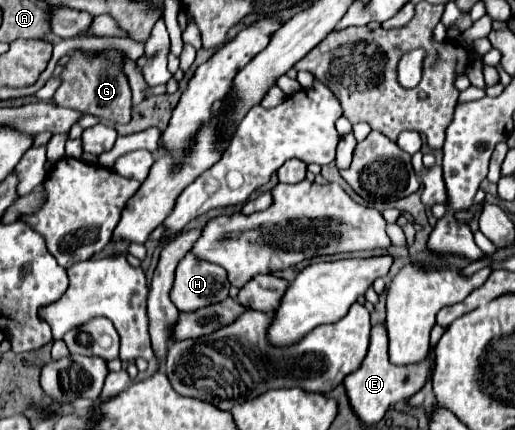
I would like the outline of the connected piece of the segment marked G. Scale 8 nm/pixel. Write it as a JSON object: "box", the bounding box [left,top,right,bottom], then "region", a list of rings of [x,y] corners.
{"box":[53,53,131,123],"region":[[[71,53],[71,61],[65,65],[63,71],[63,85],[53,95],[55,105],[69,107],[79,113],[89,113],[109,123],[129,123],[131,121],[131,89],[127,77],[121,71],[121,61],[117,55],[103,55],[93,61],[83,59],[81,53]]]}

